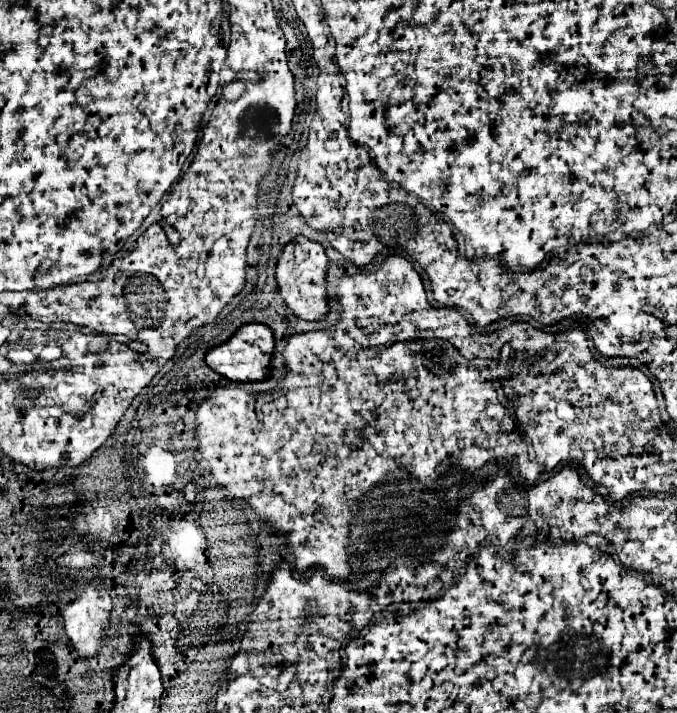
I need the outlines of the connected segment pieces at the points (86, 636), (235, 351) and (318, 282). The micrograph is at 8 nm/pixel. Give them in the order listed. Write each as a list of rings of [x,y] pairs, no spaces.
[[[92,580],[82,596],[64,608],[66,634],[80,654],[80,658],[92,658],[98,654],[110,620],[112,598],[106,592],[102,580]]]
[[[246,324],[242,326],[226,344],[212,348],[206,354],[206,364],[232,382],[260,382],[270,378],[270,360],[274,354],[274,334],[264,324]]]
[[[298,238],[292,246],[284,246],[284,252],[276,266],[276,280],[280,284],[280,294],[284,296],[288,308],[310,322],[320,322],[328,314],[328,292],[326,292],[326,270],[328,258],[324,254],[322,244],[312,242],[308,238]]]

